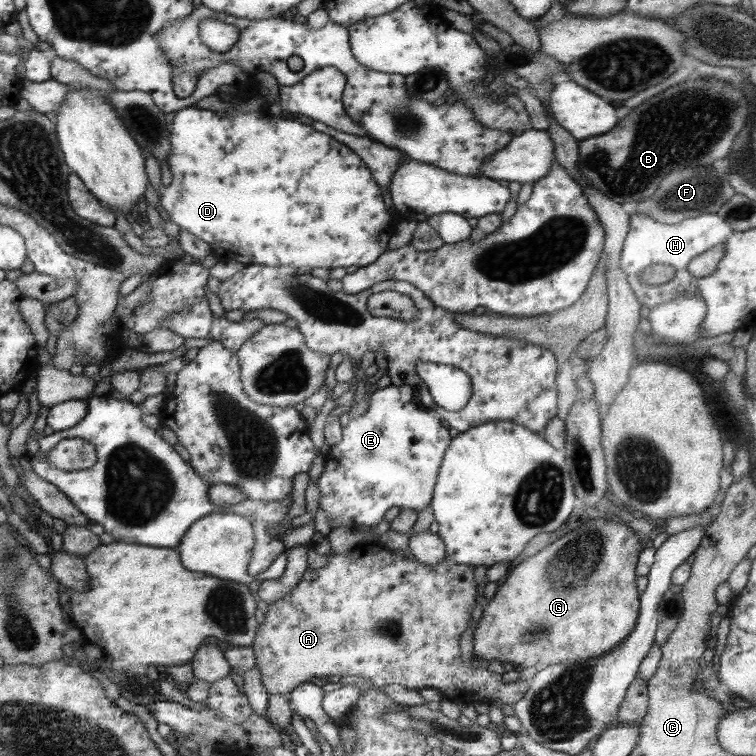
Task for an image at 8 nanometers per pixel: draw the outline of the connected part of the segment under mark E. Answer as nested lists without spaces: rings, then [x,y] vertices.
[[[391,384],[374,390],[369,409],[360,417],[350,419],[348,426],[343,428],[341,442],[329,446],[328,452],[324,453],[325,469],[317,483],[320,490],[318,506],[326,513],[328,521],[334,521],[338,527],[376,527],[390,508],[399,507],[419,514],[431,504],[439,480],[439,468],[452,436],[442,428],[438,417],[424,414],[424,408],[420,408],[414,396],[416,392],[411,385]]]

